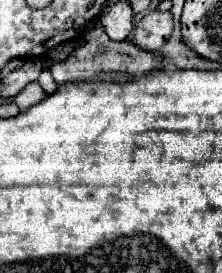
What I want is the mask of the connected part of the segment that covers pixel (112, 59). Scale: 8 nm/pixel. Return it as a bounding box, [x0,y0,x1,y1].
[48,21,162,83]

